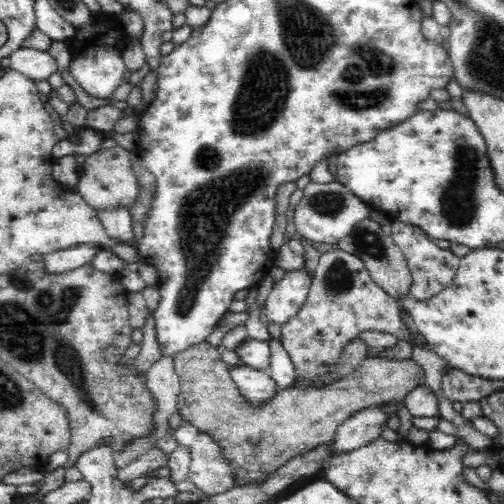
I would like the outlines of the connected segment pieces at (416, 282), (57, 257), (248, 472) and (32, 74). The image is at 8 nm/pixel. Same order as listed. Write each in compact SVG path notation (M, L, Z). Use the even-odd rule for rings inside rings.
M390 220L391 237L400 247L400 250L406 257L408 268L413 276L413 285L411 286L411 296L416 300L426 300L444 288L451 285L455 274L458 272L460 259L454 255L450 249L442 249L436 245L435 240L424 238L414 231L412 225L400 222L399 220Z
M88 243L74 245L66 250L57 250L42 255L44 273L62 275L64 271L74 270L79 266L90 263L92 256L99 250L98 244Z
M206 341L188 347L173 356L175 371L179 380L177 412L182 421L192 423L201 433L210 435L221 446L222 457L233 470L233 486L241 487L248 483L264 482L268 476L283 467L290 459L314 450L321 444L331 442L336 429L352 415L370 406L398 402L416 388L424 384L424 373L412 359L398 361L386 357L369 356L362 364L342 380L314 388L311 386L290 386L277 389L274 396L257 406L250 405L239 394L229 373L229 365L220 359L220 348L212 347Z
M20 46L11 53L10 69L26 76L30 81L47 80L52 73L57 72L57 64L46 51Z

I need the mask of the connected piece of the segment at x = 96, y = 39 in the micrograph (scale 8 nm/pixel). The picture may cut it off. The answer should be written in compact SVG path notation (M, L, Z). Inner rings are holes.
M90 12L88 22L82 26L74 26L74 36L66 40L70 53L69 74L78 82L78 85L92 98L104 100L112 98L116 89L122 85L130 83L131 71L123 62L122 50L119 45L124 37L127 37L127 48L133 46L133 37L124 32L121 28L121 20L117 15L106 12Z

